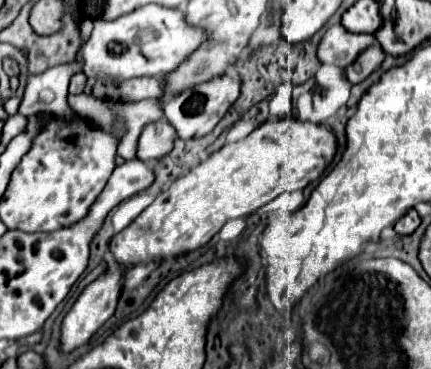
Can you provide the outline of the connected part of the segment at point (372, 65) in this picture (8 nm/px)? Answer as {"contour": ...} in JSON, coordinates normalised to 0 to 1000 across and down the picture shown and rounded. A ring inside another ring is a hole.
{"contour":[[[877,119],[849,130],[831,157],[826,168],[817,168],[807,184],[803,184],[803,211],[817,222],[817,228],[835,228],[840,217],[849,217],[868,190],[877,190],[891,168],[896,146],[886,141],[886,130]]]}

